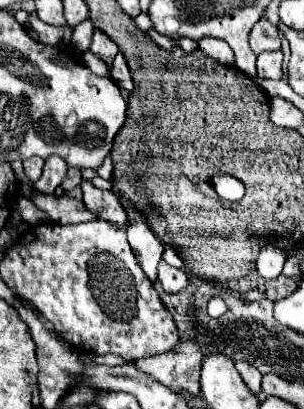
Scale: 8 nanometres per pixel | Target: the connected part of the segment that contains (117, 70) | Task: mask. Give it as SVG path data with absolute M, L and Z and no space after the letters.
M119 52L116 55L116 58L114 58L110 76L112 76L112 80L116 80L116 84L118 84L120 88L126 88L128 92L134 88L134 84L132 84L132 76L130 76L130 72L128 72L128 66L126 66L126 60L124 60L122 52Z

